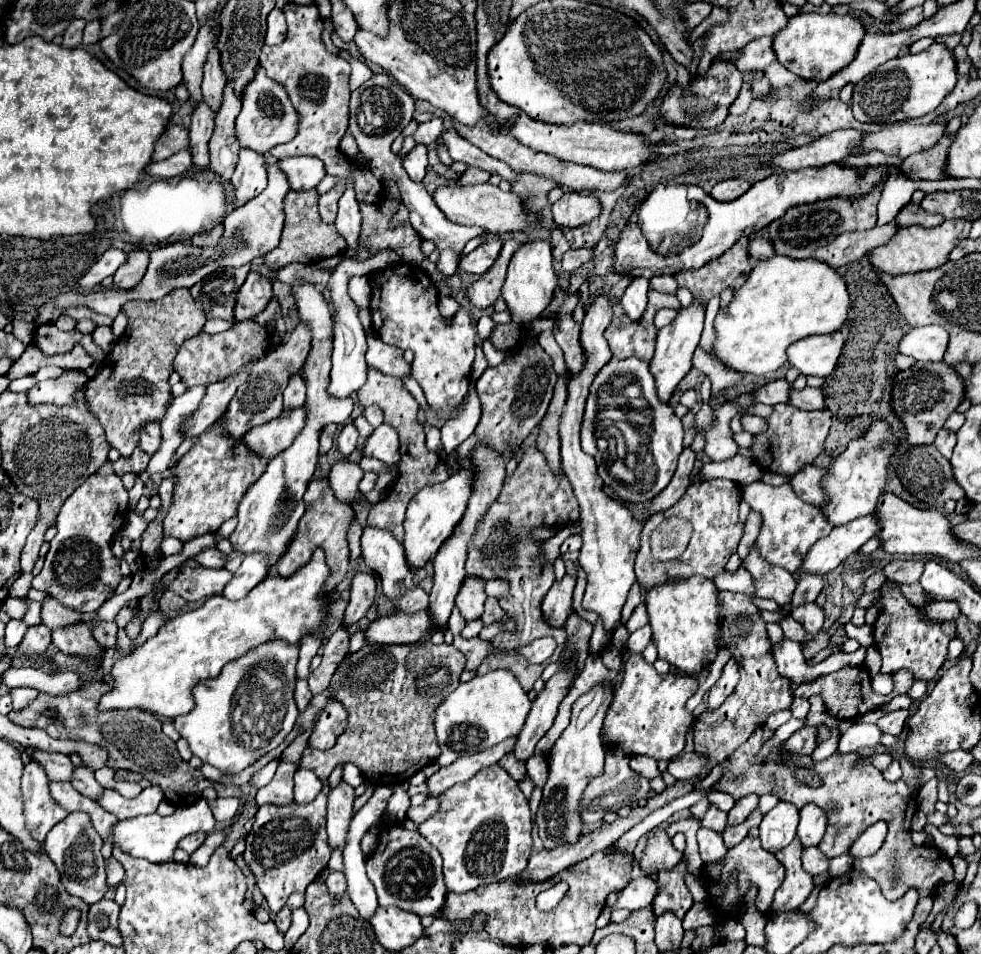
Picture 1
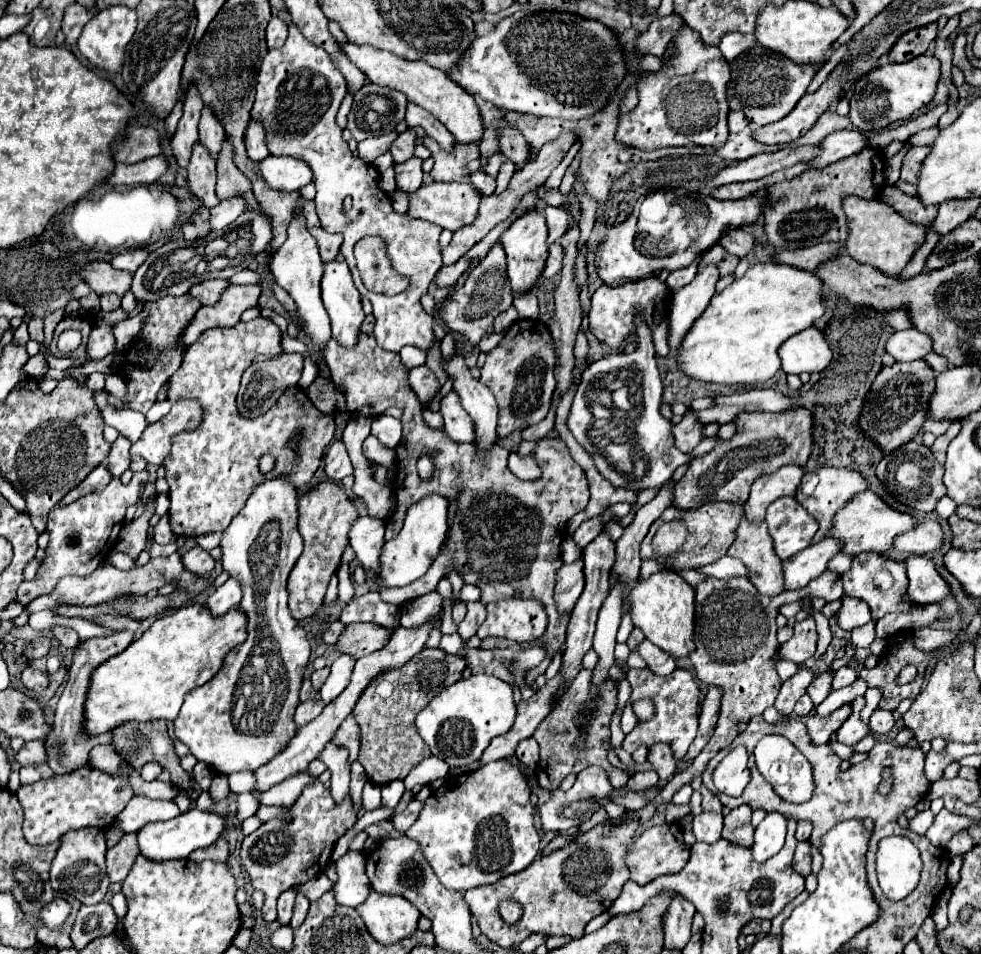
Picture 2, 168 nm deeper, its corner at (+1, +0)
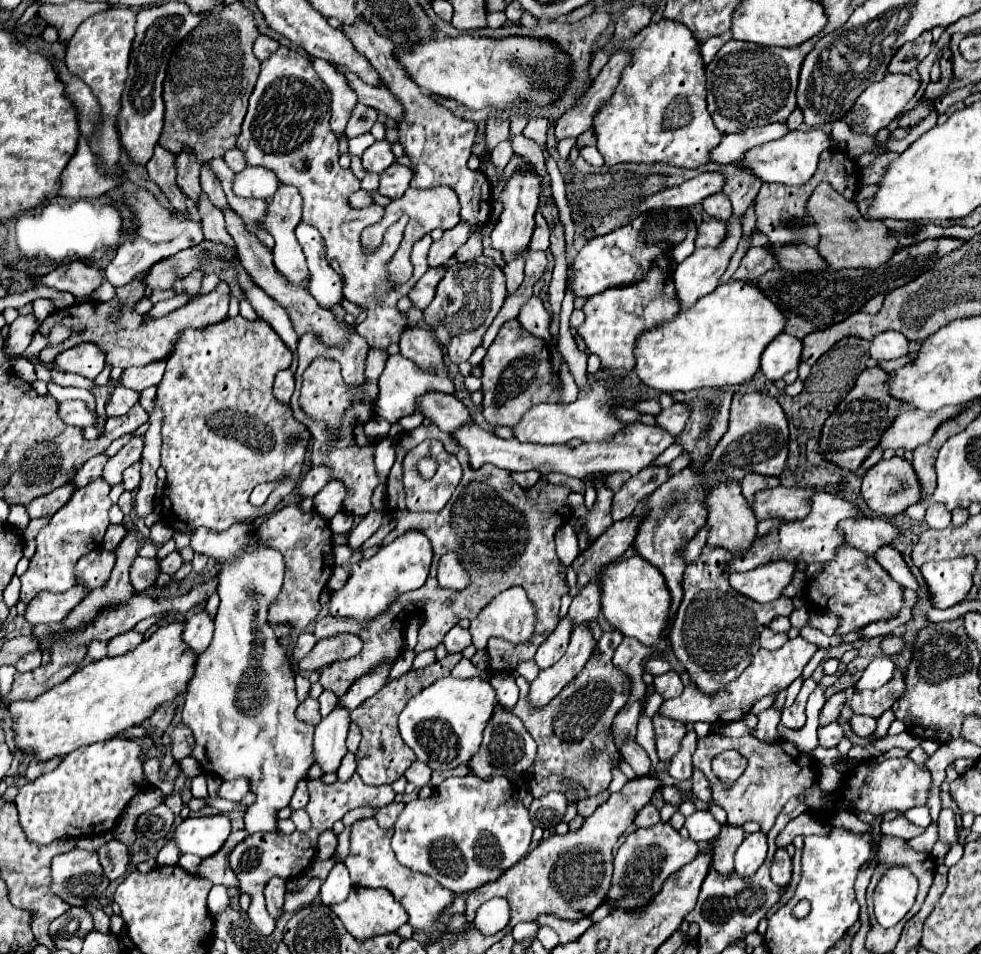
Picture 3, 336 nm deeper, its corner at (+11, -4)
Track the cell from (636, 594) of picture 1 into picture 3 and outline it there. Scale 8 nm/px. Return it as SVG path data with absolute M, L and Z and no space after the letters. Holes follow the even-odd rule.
M620 631L604 633L598 641L598 655L588 661L588 665L578 673L574 681L570 681L558 697L554 697L546 707L532 709L526 699L526 689L530 689L530 683L526 679L518 679L520 687L520 701L512 709L526 725L528 733L538 743L538 755L532 765L532 769L526 771L526 779L530 785L532 795L546 795L550 791L566 793L566 797L572 801L572 793L566 789L562 779L570 779L574 785L580 785L588 797L598 795L608 789L612 781L612 769L620 765L622 757L615 747L612 737L606 740L606 747L594 761L588 761L586 749L592 745L592 739L598 735L598 731L612 727L614 715L626 705L632 681L626 673L614 667L612 655L616 647L622 643L624 635Z

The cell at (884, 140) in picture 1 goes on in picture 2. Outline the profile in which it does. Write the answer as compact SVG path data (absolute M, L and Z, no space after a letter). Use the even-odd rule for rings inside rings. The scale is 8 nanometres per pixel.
M858 129L836 131L836 133L830 133L820 143L820 147L822 147L822 153L810 163L816 169L822 169L822 167L826 167L838 159L852 155L852 153L864 151L864 147L868 147L868 139Z

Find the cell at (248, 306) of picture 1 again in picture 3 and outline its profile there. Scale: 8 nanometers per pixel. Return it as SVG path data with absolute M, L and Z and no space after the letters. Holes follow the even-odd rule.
M142 271L140 275L134 277L134 281L122 285L116 289L116 297L106 301L106 303L100 303L100 301L84 301L84 303L74 303L66 309L58 309L54 313L50 313L42 325L40 325L40 333L42 335L48 335L50 329L54 325L86 325L88 329L80 335L74 335L70 337L66 343L58 345L58 347L52 347L52 349L44 349L40 353L40 361L44 363L50 363L56 359L56 355L64 349L70 349L74 345L80 345L80 343L94 343L102 349L102 353L106 355L106 365L110 367L120 367L120 369L128 369L128 367L144 367L156 359L166 359L172 349L174 349L174 343L176 343L176 337L180 331L184 329L202 329L210 323L218 323L222 319L228 317L228 301L230 301L230 289L224 281L218 283L218 287L214 291L210 291L208 295L202 295L198 299L192 299L188 305L172 311L172 313L166 313L164 317L160 319L150 319L150 321L144 321L144 315L136 313L134 311L134 305L140 301L146 289L144 285L144 279L146 279L146 273L148 271ZM118 301L124 301L124 311L122 311L122 317L118 321L108 321L108 317L112 315L112 307L114 303Z

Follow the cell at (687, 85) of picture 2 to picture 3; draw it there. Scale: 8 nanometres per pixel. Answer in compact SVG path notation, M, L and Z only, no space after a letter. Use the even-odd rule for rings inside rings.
M660 19L658 23L646 25L632 39L618 43L616 49L628 51L632 55L630 63L620 75L620 83L612 97L600 107L594 117L596 147L602 153L606 165L618 163L668 163L674 167L696 169L708 163L710 149L718 145L722 133L714 127L710 113L706 111L706 79L704 79L704 61L698 53L698 41L686 25L678 21Z

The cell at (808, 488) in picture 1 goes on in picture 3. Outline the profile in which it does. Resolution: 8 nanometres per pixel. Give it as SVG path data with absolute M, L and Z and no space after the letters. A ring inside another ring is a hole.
M748 473L740 487L742 487L742 495L746 497L746 501L750 503L754 499L754 493L756 491L762 491L762 489L770 489L770 487L778 487L780 481L778 477L766 477L766 475L758 475L758 473Z

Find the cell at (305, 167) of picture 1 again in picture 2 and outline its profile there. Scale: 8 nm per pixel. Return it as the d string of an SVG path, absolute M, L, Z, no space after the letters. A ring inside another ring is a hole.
M266 157L260 163L264 181L276 191L298 191L312 181L312 169L294 157Z

